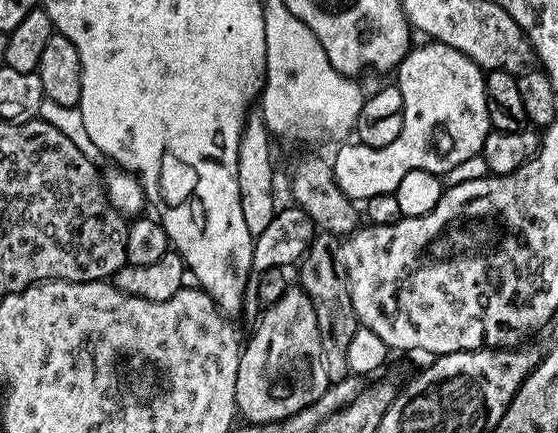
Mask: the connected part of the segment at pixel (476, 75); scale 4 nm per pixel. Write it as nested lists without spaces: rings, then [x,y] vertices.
[[[431,40],[409,50],[408,55],[400,61],[394,71],[394,85],[402,92],[404,119],[402,132],[398,132],[398,140],[386,144],[386,148],[370,148],[359,144],[344,146],[331,159],[332,178],[342,188],[347,198],[363,200],[370,196],[395,194],[398,184],[402,184],[406,172],[421,170],[443,176],[462,164],[462,160],[470,160],[470,156],[481,153],[483,142],[492,130],[492,121],[488,115],[486,104],[486,88],[484,87],[485,71],[469,60],[465,54],[450,48],[441,42]]]

